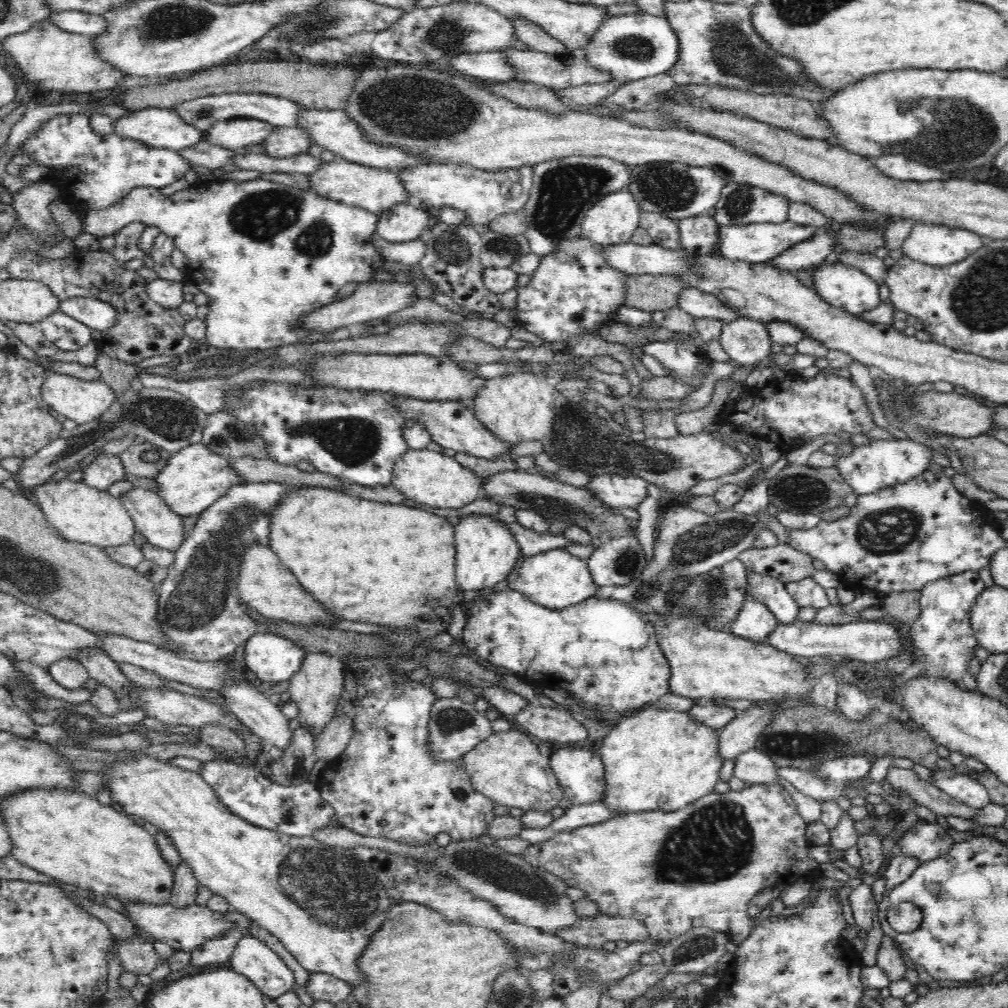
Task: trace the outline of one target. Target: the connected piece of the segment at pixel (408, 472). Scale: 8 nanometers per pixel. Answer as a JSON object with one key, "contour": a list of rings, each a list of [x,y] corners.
{"contour":[[[408,449],[408,452],[401,454],[395,462],[391,479],[391,485],[406,499],[412,500],[414,506],[428,504],[434,508],[466,507],[480,497],[482,483],[474,471],[458,463],[454,457],[428,449]]]}

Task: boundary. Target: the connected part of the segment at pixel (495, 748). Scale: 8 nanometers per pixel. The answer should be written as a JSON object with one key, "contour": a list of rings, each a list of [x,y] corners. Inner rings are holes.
{"contour":[[[518,727],[507,732],[493,732],[463,759],[462,766],[466,769],[472,786],[495,804],[525,812],[545,812],[558,807],[558,802],[564,798],[562,787],[548,758],[542,756],[538,746]]]}

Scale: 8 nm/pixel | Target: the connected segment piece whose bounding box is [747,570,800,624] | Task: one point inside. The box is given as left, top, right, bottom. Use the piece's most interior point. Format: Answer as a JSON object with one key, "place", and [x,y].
{"place":[769,590]}

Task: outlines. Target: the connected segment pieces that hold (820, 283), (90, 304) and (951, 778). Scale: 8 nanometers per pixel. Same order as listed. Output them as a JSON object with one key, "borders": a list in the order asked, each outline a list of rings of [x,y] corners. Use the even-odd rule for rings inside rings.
{"borders":[[[[824,264],[811,276],[814,290],[832,306],[860,315],[880,304],[879,285],[854,266]]],[[[75,296],[61,300],[59,309],[91,330],[109,330],[117,319],[115,307],[94,297]]],[[[938,768],[933,778],[936,787],[964,804],[981,809],[991,803],[986,787],[962,769]]]]}

